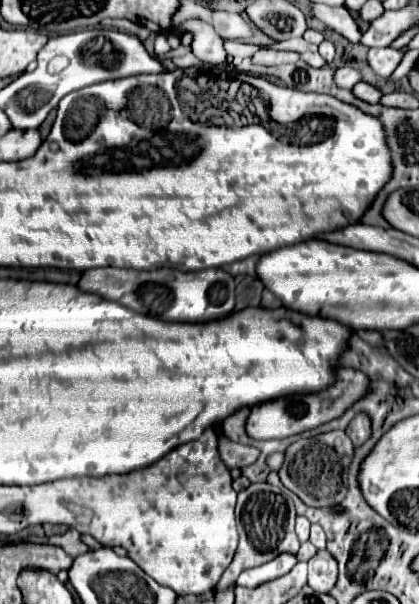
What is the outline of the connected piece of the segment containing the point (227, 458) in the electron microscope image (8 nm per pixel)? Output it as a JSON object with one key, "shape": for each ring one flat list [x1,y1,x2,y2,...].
{"shape":[[218,435,218,455,220,459,226,463,226,467,234,469,234,467,246,467,250,465,254,459,258,459,258,449,250,447,250,445,242,445,242,443,234,443,230,441,226,435]]}

